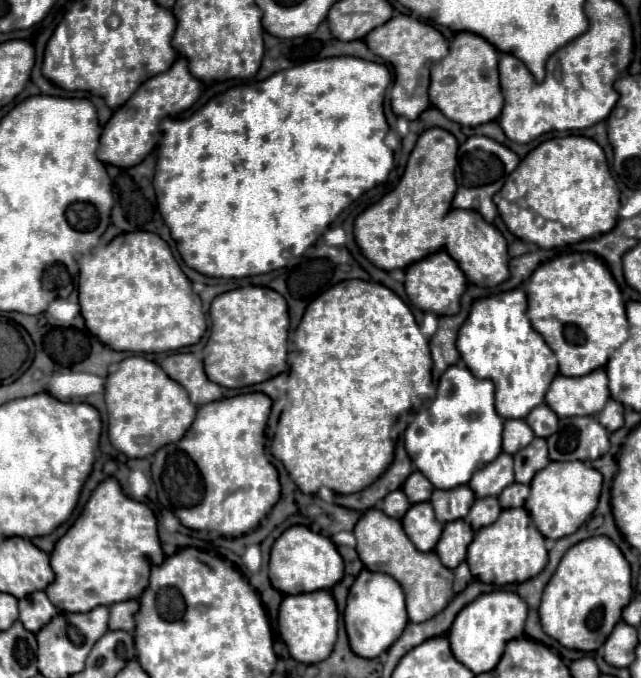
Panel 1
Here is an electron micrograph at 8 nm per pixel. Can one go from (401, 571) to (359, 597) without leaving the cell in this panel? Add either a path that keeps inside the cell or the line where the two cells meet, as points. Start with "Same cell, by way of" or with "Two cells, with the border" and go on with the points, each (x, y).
Two cells, with the border (364, 568), (373, 572), (387, 573), (398, 581), (405, 595), (409, 622)

